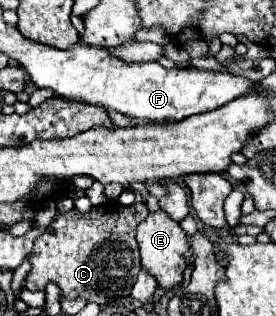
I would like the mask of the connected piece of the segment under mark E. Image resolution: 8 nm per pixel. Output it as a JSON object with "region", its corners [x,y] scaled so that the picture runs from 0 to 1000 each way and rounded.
{"region":[[[591,668],[547,674],[496,718],[496,769],[504,769],[504,801],[511,801],[511,839],[518,839],[525,858],[540,858],[569,883],[576,908],[620,915],[620,908],[656,902],[663,858],[670,858],[670,826],[656,813],[656,794],[685,788],[685,775],[678,775],[678,756],[670,756],[670,731],[649,718],[649,706],[634,706]]]}

